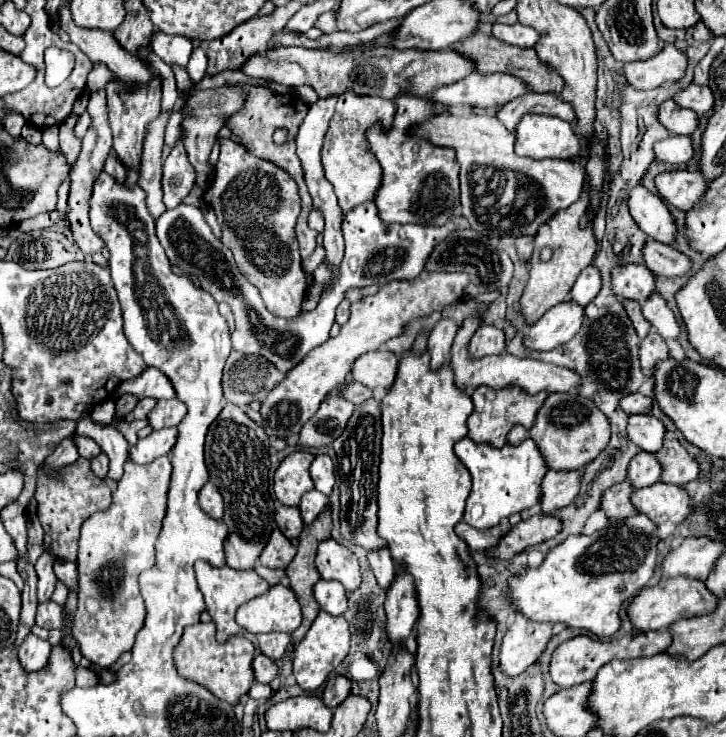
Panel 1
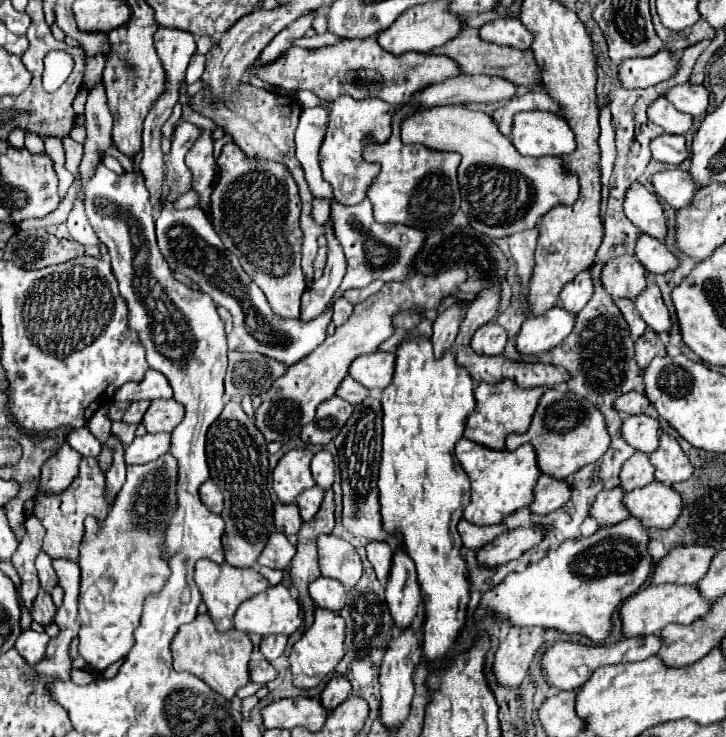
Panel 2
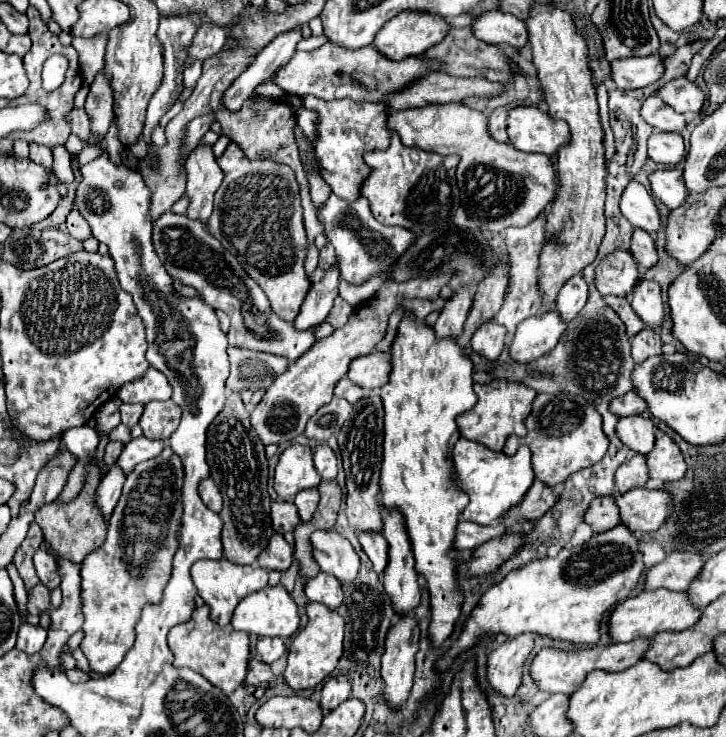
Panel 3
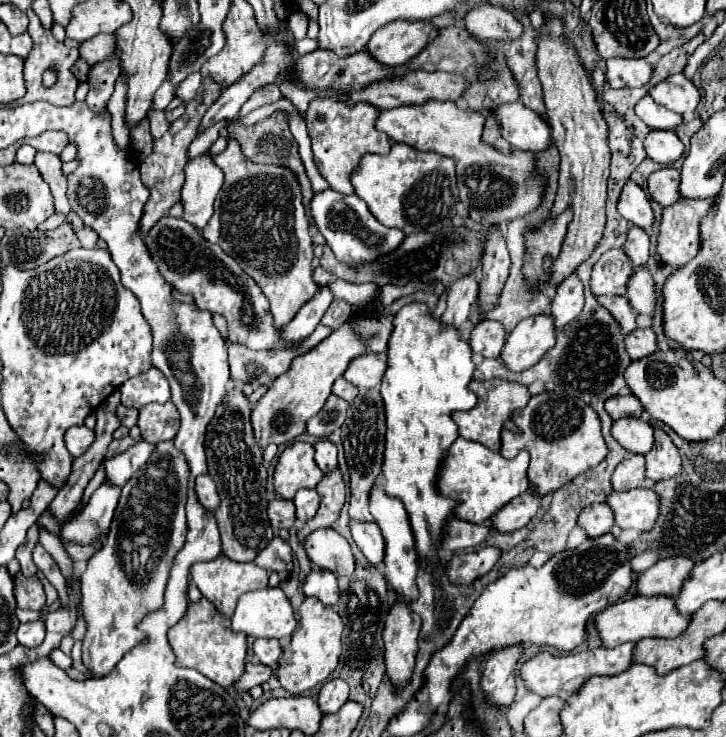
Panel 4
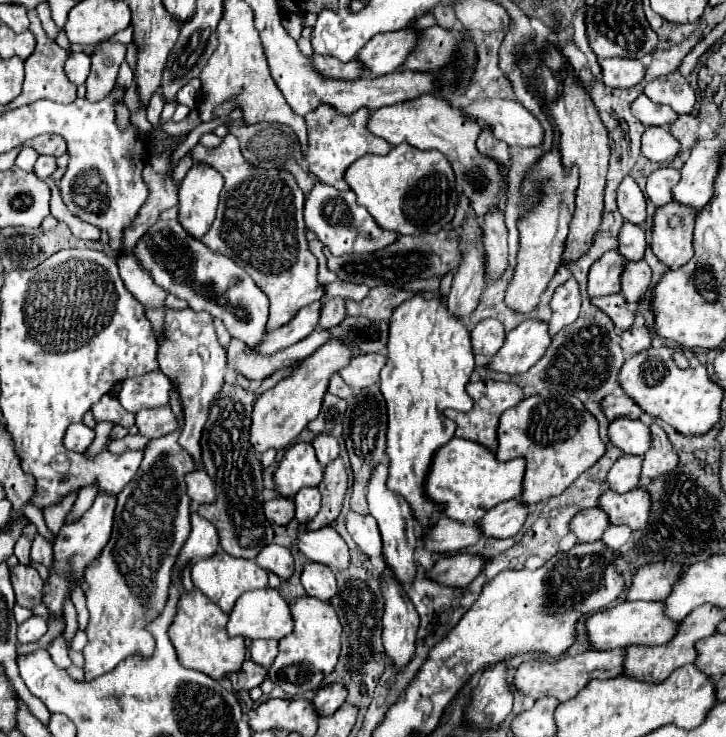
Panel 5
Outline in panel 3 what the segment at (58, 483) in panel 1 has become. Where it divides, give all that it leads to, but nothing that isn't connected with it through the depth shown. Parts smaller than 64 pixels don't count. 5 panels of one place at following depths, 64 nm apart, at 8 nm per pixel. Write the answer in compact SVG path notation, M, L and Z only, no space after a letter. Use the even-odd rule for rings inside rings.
M92 462L84 490L80 492L80 496L76 500L72 500L68 504L52 502L52 504L42 506L36 512L36 524L42 528L46 542L52 546L52 550L60 558L80 564L92 550L98 550L98 546L102 546L102 542L106 538L106 522L104 522L102 514L98 514L94 510L94 490L98 488L98 482L100 482L98 466L96 466L96 462Z

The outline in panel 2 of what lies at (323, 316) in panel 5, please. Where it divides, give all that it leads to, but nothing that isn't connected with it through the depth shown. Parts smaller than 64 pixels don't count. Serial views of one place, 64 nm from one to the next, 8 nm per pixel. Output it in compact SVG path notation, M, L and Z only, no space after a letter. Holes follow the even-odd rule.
M338 298L338 300L334 302L332 322L334 322L336 326L342 326L342 324L350 318L350 314L352 314L352 304L350 304L348 300L344 300L344 298Z

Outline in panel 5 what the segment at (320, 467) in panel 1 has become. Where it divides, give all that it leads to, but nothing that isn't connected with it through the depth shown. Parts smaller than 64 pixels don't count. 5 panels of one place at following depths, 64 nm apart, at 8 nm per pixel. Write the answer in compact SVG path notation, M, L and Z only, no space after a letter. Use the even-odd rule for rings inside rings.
M318 434L312 440L312 446L322 466L328 466L334 458L338 458L338 440L332 434Z

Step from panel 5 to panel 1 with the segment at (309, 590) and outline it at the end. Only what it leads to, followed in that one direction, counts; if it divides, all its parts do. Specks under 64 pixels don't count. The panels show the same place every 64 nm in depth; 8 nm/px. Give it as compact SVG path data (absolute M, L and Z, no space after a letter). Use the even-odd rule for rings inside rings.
M318 580L314 584L314 598L322 610L326 610L332 616L342 616L348 606L346 590L336 580Z

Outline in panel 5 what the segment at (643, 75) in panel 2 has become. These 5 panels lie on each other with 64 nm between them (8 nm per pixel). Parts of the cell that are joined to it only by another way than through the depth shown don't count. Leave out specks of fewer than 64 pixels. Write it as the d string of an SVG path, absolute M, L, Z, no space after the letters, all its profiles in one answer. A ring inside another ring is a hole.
M626 58L600 60L600 68L602 68L602 82L610 88L636 86L646 70L640 60L626 60Z

